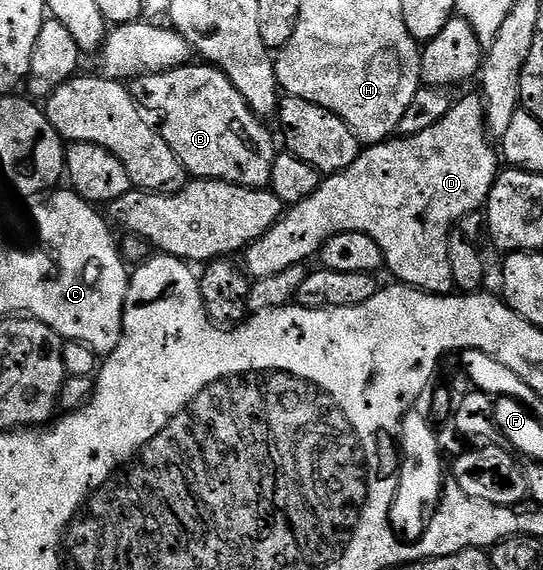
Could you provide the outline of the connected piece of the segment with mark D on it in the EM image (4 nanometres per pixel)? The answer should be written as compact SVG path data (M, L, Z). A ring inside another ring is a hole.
M478 94L467 95L464 99L456 98L449 113L445 113L437 125L416 135L392 137L385 143L364 146L357 161L353 161L353 165L344 171L326 176L313 197L290 204L269 233L246 248L242 256L244 259L241 259L242 266L252 280L273 277L273 273L281 273L281 269L289 269L289 265L314 260L325 241L337 233L365 233L365 237L373 237L373 241L381 245L386 270L391 270L399 278L396 280L400 284L415 287L429 295L452 294L456 290L453 269L449 265L449 241L453 225L486 204L500 170L501 159L496 144L487 134L482 98Z

